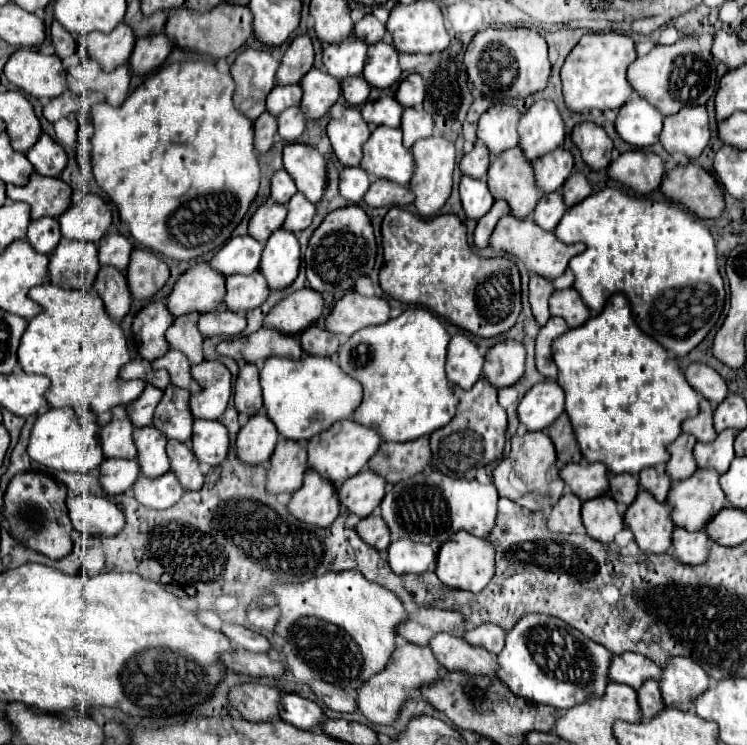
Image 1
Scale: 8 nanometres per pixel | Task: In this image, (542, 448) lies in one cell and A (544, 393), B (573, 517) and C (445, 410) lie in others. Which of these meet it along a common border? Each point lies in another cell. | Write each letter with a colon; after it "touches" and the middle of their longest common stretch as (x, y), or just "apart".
A: touches (534, 430)
B: touches (560, 497)
C: apart

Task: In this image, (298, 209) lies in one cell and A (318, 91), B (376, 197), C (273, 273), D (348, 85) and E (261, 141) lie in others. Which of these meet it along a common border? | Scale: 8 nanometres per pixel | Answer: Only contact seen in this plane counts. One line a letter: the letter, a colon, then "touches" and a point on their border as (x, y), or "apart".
A: apart
B: apart
C: touches (289, 230)
D: apart
E: apart

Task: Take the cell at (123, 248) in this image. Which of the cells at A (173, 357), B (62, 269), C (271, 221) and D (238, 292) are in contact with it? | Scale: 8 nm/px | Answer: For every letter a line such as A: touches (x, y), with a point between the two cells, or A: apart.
A: apart
B: touches (97, 254)
C: apart
D: apart

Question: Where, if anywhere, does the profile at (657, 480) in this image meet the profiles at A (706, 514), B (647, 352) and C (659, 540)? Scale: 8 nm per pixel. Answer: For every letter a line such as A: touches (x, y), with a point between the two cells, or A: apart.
A: touches (668, 491)
B: touches (649, 466)
C: touches (653, 495)

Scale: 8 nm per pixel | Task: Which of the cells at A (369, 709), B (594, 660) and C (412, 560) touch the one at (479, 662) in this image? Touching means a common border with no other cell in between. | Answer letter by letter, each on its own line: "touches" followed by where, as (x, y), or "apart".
A: touches (436, 658)
B: touches (498, 666)
C: apart

